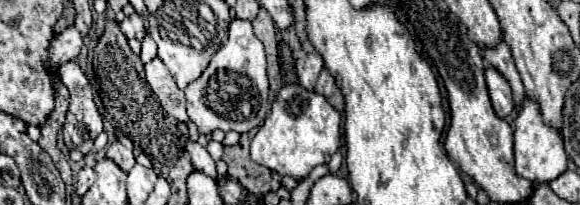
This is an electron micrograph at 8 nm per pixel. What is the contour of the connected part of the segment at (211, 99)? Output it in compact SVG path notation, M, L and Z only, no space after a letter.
M232 21L228 41L216 51L206 71L186 89L186 107L190 121L196 123L200 135L216 129L246 133L260 125L258 111L268 101L268 77L264 45L254 37L250 21Z

